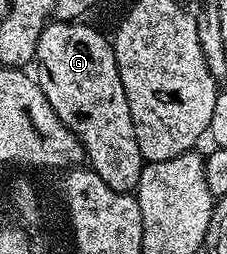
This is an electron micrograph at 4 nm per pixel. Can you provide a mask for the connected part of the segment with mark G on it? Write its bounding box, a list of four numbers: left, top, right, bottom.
[34,20,144,193]

